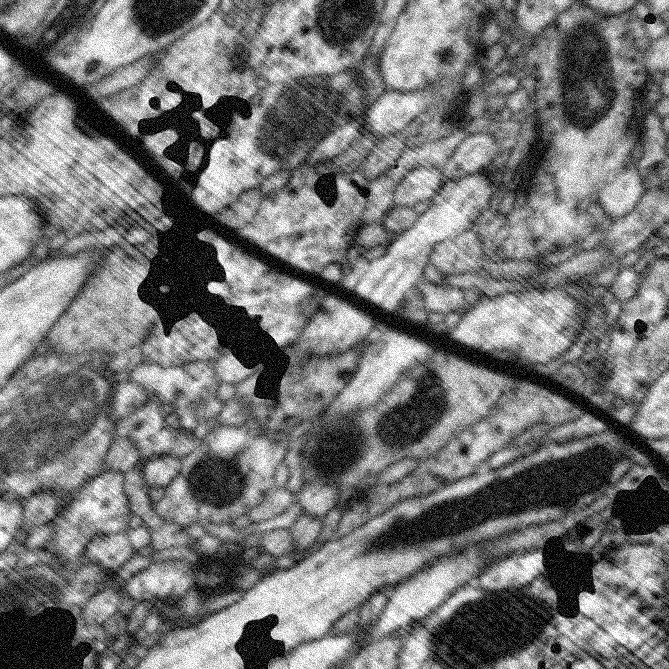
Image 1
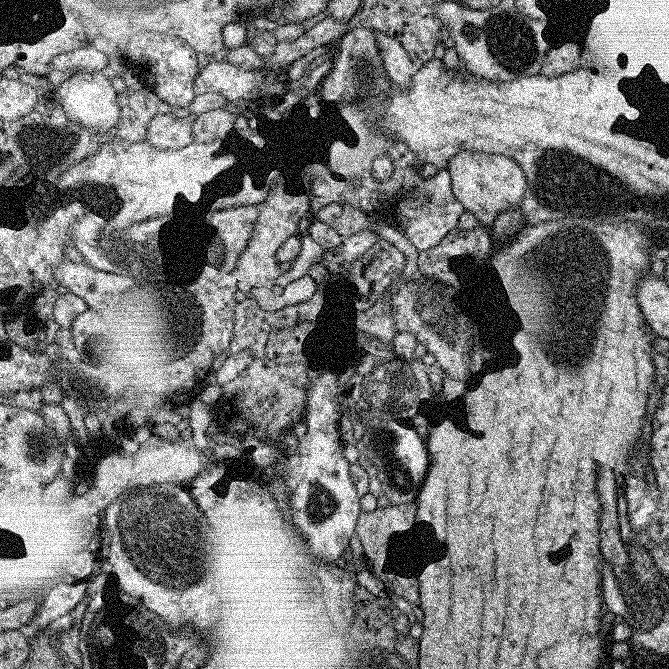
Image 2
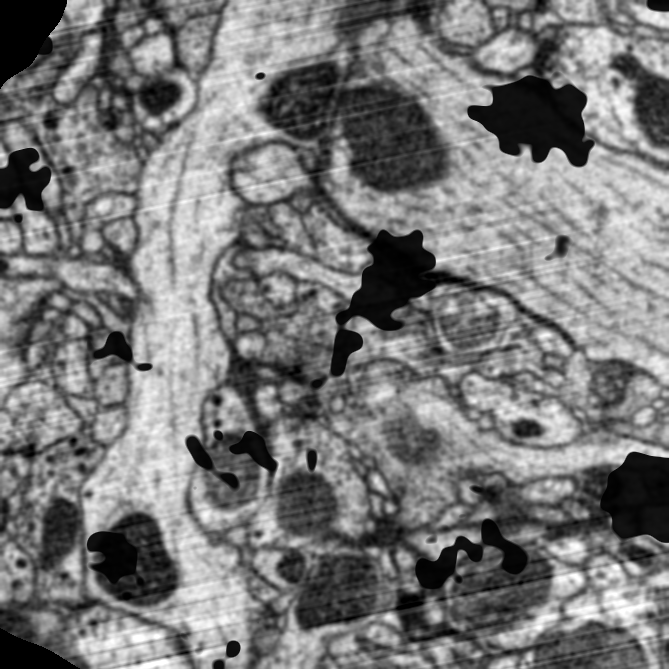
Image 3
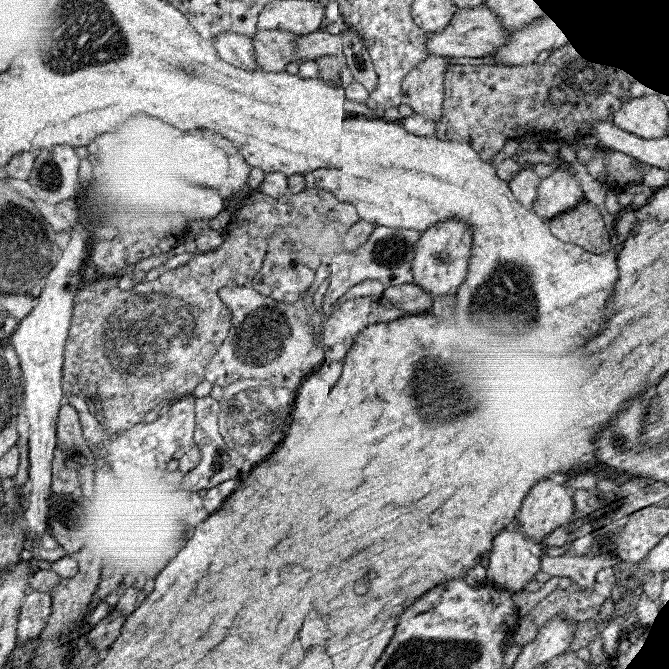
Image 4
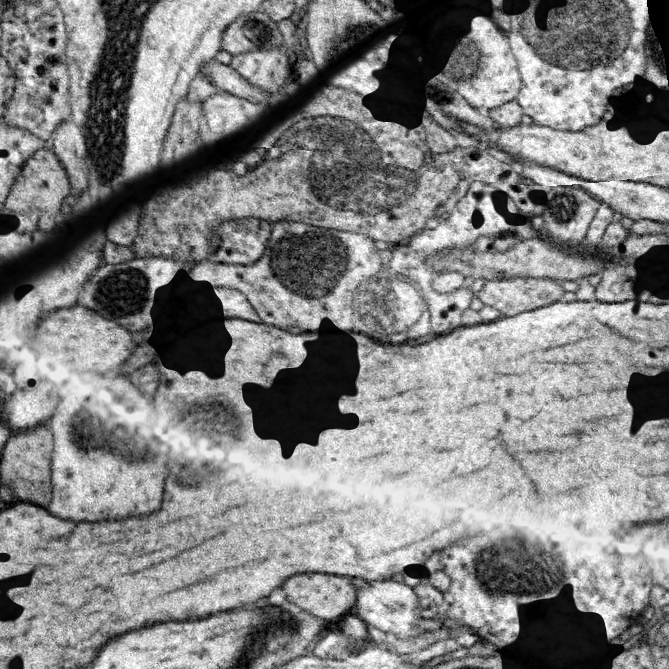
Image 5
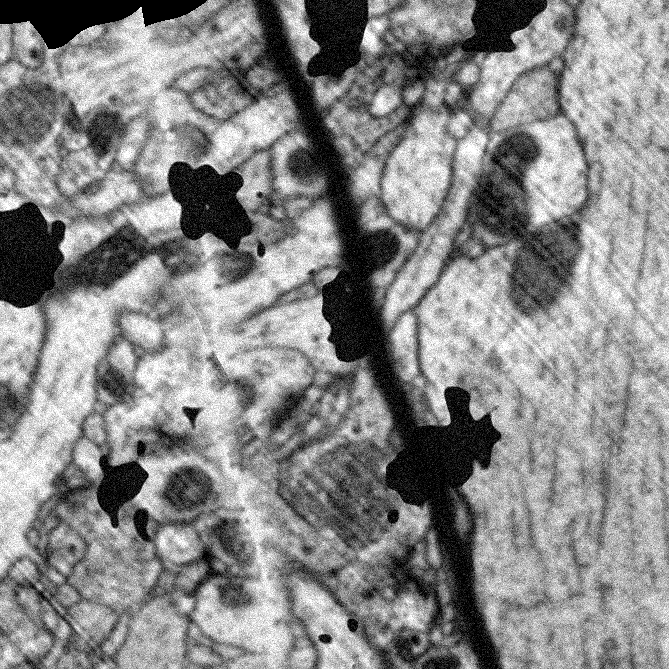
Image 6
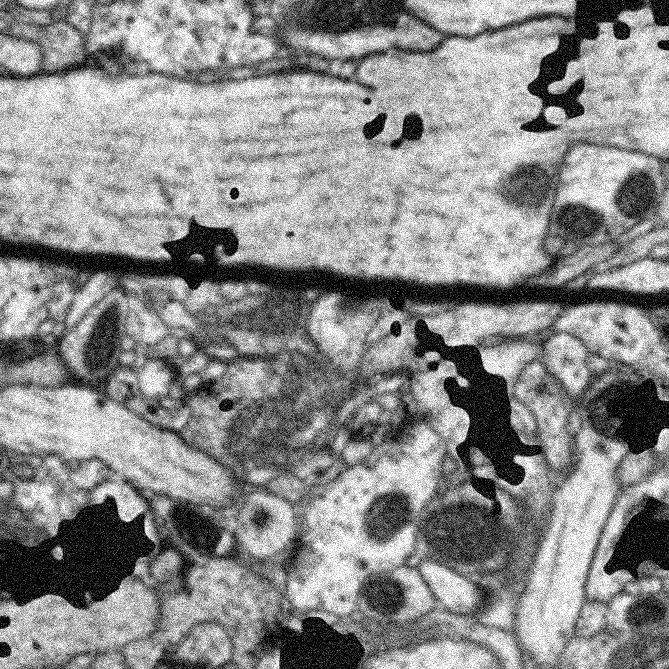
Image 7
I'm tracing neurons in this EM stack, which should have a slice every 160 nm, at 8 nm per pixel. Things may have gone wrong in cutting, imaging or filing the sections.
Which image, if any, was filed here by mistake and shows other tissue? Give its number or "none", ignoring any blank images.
1

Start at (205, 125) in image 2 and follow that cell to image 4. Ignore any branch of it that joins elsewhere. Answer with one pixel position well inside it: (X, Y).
(274, 50)

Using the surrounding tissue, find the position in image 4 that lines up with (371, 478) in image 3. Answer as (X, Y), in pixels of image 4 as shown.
(121, 286)

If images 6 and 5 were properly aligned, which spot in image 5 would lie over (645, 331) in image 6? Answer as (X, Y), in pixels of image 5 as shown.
(292, 540)

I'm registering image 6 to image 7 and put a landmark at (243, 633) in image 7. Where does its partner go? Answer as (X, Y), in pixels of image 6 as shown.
(85, 517)

